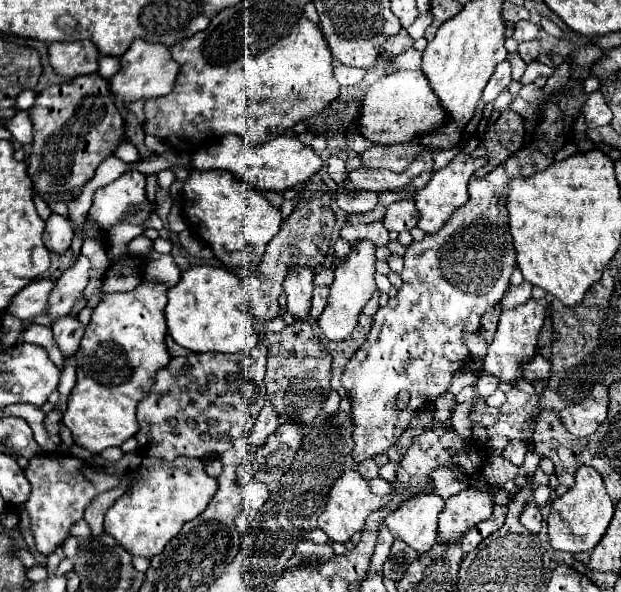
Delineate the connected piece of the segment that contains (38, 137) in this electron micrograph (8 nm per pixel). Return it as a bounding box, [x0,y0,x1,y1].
[27,74,127,196]

